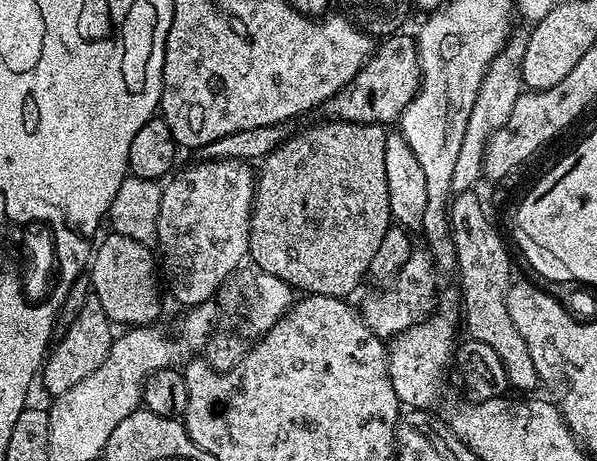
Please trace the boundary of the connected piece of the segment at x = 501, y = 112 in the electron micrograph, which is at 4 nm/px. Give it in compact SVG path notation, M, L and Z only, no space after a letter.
M525 34L517 35L510 35L505 47L491 62L491 66L479 86L479 94L475 98L475 106L471 106L471 118L467 118L467 134L463 134L463 146L459 146L459 155L457 155L455 161L455 171L451 174L451 186L454 193L468 192L476 189L478 187L477 183L482 183L485 171L485 147L489 145L489 140L495 134L495 130L499 130L499 126L503 126L503 122L507 122L507 118L511 116L511 110L515 110L515 102L521 97L523 91L521 63L523 62L523 53L527 50L529 38Z

